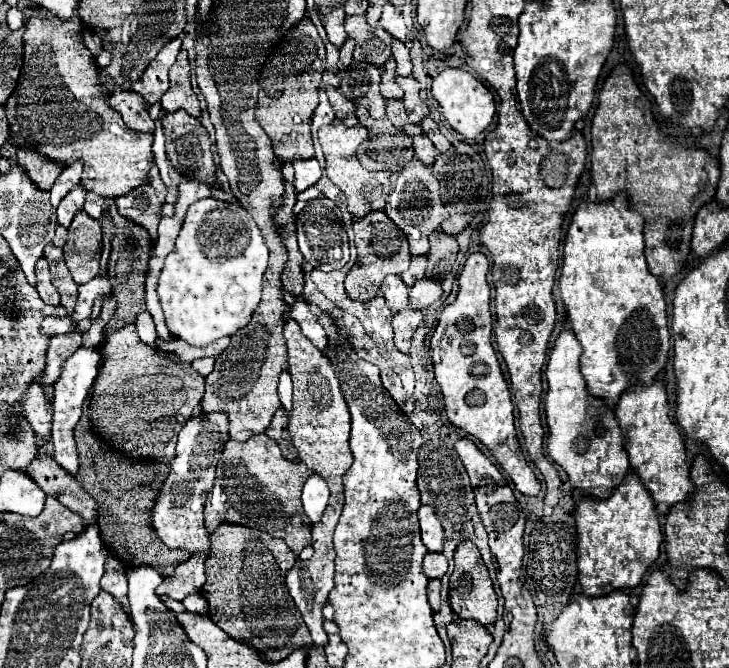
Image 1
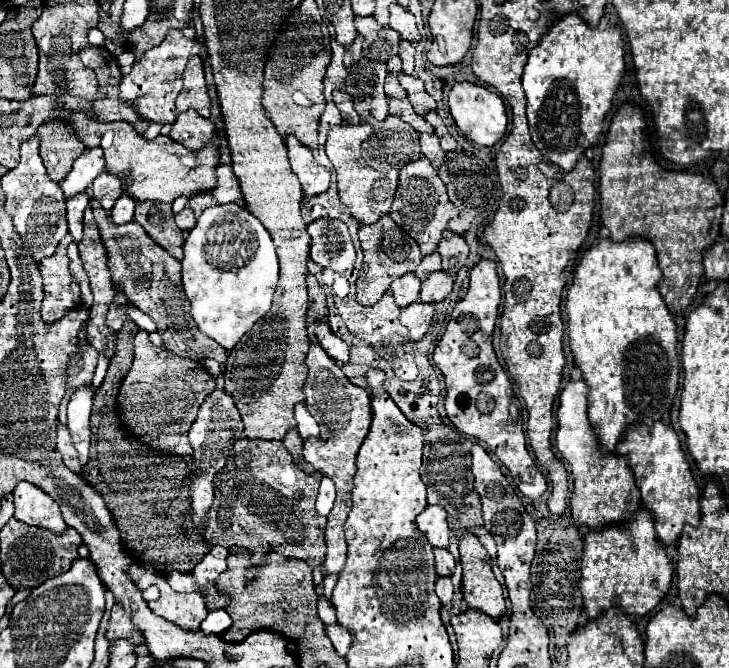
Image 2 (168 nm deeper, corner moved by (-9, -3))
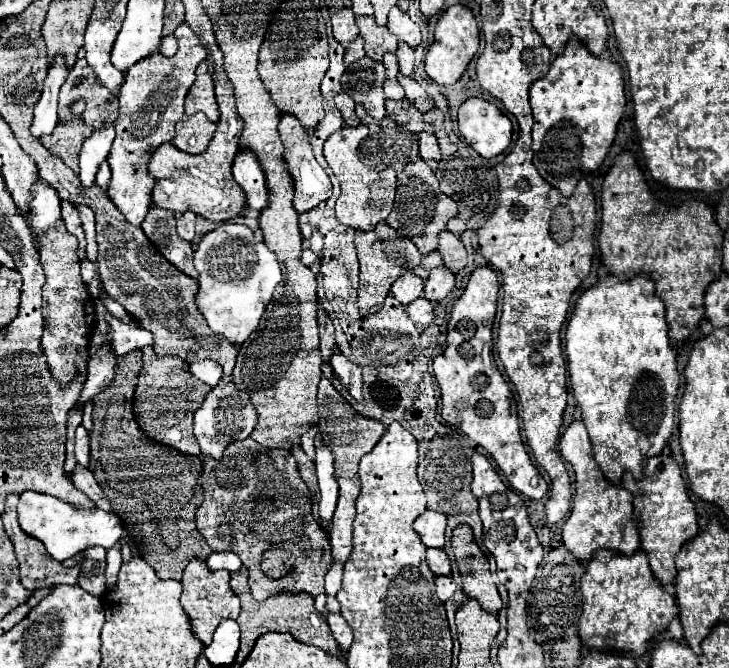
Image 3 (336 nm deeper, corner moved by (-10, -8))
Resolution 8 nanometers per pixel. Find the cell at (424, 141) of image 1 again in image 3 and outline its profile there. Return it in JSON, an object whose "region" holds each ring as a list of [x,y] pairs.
{"region":[[[421,132],[419,134],[419,156],[435,170],[439,160],[441,160],[441,152],[439,152],[439,146],[437,146],[437,138],[435,134],[427,134],[427,132]]]}

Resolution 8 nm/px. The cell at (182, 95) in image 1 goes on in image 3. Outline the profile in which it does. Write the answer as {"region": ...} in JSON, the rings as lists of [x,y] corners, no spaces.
{"region":[[[201,62],[197,68],[197,80],[193,82],[187,98],[185,98],[185,114],[205,112],[213,122],[219,120],[219,108],[215,100],[215,88],[211,74],[207,72],[207,62]]]}

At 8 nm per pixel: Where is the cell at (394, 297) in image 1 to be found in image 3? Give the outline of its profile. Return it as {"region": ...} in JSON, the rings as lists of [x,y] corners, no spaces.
{"region":[[[405,272],[403,276],[399,276],[395,280],[395,284],[391,286],[393,296],[401,302],[401,304],[411,304],[411,300],[423,296],[423,280],[419,276],[415,276],[413,272]]]}

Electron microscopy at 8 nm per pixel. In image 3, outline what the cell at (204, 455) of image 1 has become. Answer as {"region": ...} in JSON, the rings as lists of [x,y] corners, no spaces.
{"region":[[[219,380],[219,384],[205,396],[201,408],[195,412],[195,438],[199,440],[201,452],[219,460],[223,456],[223,448],[229,442],[245,440],[257,426],[257,412],[251,404],[247,392],[235,388],[231,380]]]}

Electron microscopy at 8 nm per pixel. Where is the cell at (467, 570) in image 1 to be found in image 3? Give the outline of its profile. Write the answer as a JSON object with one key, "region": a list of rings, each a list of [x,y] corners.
{"region":[[[459,524],[453,530],[451,546],[455,552],[455,562],[463,578],[463,590],[469,598],[475,598],[483,610],[497,614],[503,606],[499,590],[491,578],[489,560],[477,546],[473,532],[467,524]]]}

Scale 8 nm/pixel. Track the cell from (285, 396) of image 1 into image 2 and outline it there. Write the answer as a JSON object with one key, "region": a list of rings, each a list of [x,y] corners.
{"region":[[[296,403],[294,407],[294,417],[296,417],[296,423],[298,423],[298,433],[306,439],[310,435],[318,435],[318,423],[314,421],[314,417],[306,411],[304,403]]]}

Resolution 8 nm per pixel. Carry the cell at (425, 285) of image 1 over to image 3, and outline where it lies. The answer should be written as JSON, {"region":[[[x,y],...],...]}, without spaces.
{"region":[[[439,266],[435,270],[429,272],[429,278],[425,280],[425,298],[429,298],[431,302],[443,300],[455,286],[455,276],[449,268]]]}

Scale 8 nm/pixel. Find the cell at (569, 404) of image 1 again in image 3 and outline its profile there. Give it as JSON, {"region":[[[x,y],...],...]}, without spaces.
{"region":[[[573,422],[561,436],[559,442],[561,456],[575,470],[575,496],[569,518],[563,524],[563,546],[579,560],[583,566],[593,558],[597,550],[613,550],[625,556],[633,556],[639,550],[639,532],[637,524],[631,520],[633,496],[621,486],[613,486],[603,476],[599,464],[593,458],[591,440],[581,422]]]}

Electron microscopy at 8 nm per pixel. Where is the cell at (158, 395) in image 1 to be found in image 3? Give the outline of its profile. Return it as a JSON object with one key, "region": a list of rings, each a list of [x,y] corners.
{"region":[[[151,346],[141,348],[141,352],[143,352],[143,368],[139,374],[139,384],[135,388],[135,400],[133,400],[133,412],[139,428],[149,438],[161,444],[179,448],[181,452],[187,454],[201,456],[199,444],[193,436],[193,414],[201,406],[211,386],[197,380],[189,372],[189,364],[179,360],[177,356],[157,356]]]}

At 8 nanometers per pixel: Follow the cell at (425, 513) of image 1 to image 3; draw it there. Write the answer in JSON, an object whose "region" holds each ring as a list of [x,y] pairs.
{"region":[[[425,510],[413,522],[413,528],[421,536],[421,542],[427,548],[443,548],[443,544],[445,544],[445,516],[443,516],[443,512]]]}

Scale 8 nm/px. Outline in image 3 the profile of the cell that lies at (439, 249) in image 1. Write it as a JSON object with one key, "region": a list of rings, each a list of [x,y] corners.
{"region":[[[449,230],[439,232],[439,248],[443,256],[443,264],[451,268],[451,272],[461,270],[467,264],[467,250],[457,234],[451,234]]]}

